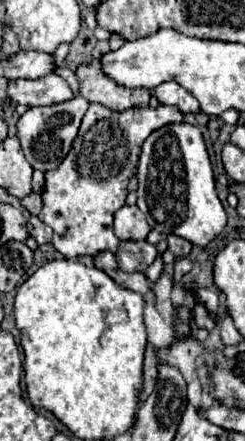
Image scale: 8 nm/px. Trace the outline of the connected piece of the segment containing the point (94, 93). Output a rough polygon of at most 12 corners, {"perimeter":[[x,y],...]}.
{"perimeter":[[99,67],[77,69],[81,95],[111,111],[145,107],[149,89],[125,89]]}

